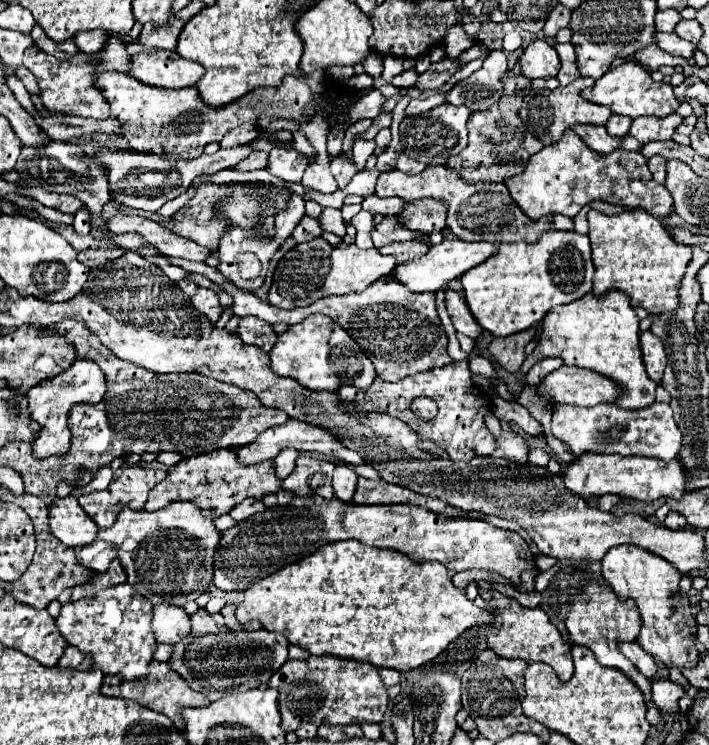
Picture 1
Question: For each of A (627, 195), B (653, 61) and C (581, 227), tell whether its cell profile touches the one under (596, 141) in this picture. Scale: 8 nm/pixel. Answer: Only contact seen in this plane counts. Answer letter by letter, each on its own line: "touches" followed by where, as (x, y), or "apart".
A: touches (590, 148)
B: apart
C: apart

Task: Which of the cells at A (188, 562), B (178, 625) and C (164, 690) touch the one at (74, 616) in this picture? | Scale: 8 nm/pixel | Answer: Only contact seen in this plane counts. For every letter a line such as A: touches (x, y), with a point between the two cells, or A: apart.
A: touches (140, 593)
B: touches (151, 628)
C: touches (131, 679)

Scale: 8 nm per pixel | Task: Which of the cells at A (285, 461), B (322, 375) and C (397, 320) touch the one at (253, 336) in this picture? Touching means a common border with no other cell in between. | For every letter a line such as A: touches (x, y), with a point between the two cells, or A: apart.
A: apart
B: touches (274, 344)
C: touches (258, 318)

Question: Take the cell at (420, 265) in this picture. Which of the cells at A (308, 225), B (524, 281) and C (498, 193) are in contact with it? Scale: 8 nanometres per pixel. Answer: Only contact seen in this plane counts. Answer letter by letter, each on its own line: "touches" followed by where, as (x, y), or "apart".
A: apart
B: touches (482, 263)
C: touches (475, 241)

